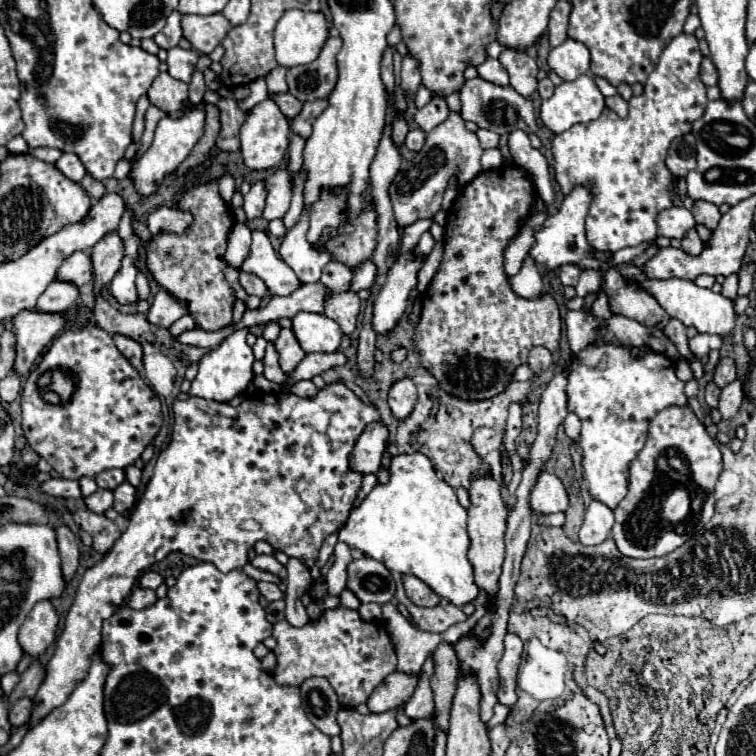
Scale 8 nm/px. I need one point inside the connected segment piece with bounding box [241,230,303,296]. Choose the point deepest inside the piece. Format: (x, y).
(263, 261)

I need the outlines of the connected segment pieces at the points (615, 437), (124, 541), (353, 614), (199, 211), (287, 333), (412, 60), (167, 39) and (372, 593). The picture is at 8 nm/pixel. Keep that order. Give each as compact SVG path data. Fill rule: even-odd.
M595 340L585 346L581 352L573 356L569 366L569 412L575 412L581 418L581 440L579 446L583 448L583 470L587 476L589 492L595 500L615 508L627 494L627 480L629 480L629 464L631 460L643 450L647 440L647 430L651 418L667 408L667 406L685 406L687 396L683 394L683 382L675 376L675 366L663 354L653 354L651 350L641 350L637 356L631 354L631 346L621 342L603 342Z
M343 382L327 384L319 388L313 398L301 398L289 392L261 394L245 400L237 406L221 404L189 396L187 400L173 402L173 434L169 446L159 454L153 476L129 516L129 524L115 546L105 554L101 562L87 568L83 574L75 602L65 618L63 634L57 640L53 658L47 664L47 676L33 698L31 724L37 724L55 706L61 706L77 682L87 674L91 654L101 644L101 624L115 610L125 604L125 596L131 594L137 578L151 564L163 560L169 552L183 552L203 562L215 564L221 572L241 570L249 558L247 552L255 542L265 540L273 550L305 562L313 568L323 540L337 532L353 508L359 494L363 474L351 470L351 454L357 438L373 422L379 422L379 410L375 404L363 402ZM243 520L259 522L259 530L243 530Z
M345 606L323 610L317 620L307 622L301 628L281 620L273 624L273 638L277 640L273 650L277 656L277 666L273 670L275 682L301 686L307 678L323 676L337 692L343 708L357 708L367 702L379 682L383 682L397 664L395 648L383 624L361 622L357 610L349 610Z
M217 180L193 186L181 196L175 208L191 212L193 224L183 234L163 230L155 240L151 238L147 244L147 270L163 290L185 304L189 316L195 320L195 328L217 332L231 324L235 304L235 290L225 278L225 250L229 232L235 224L233 212L221 198Z
M283 328L279 338L275 340L275 348L279 352L279 364L285 372L293 372L295 366L305 358L303 348L299 346L291 328Z
M413 54L403 56L403 70L401 70L401 88L405 94L417 92L421 84L421 74L419 74L419 60Z
M175 10L173 14L169 14L165 28L153 40L159 44L159 48L169 50L169 48L173 48L173 46L179 44L181 36L183 36L183 30L181 30L181 14Z
M363 556L353 560L347 568L347 586L355 596L365 602L385 604L395 600L395 578L393 574L377 560Z

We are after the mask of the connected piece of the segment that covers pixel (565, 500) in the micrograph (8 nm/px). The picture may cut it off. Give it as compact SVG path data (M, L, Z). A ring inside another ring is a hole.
M539 474L531 490L531 508L541 514L565 512L569 508L569 494L555 474Z

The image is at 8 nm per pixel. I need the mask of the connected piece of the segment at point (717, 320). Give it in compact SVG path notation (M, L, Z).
M623 266L621 274L625 278L635 278L641 286L645 286L645 290L649 290L649 294L665 308L665 312L671 318L681 320L685 326L695 326L701 334L717 334L721 338L729 336L733 326L735 326L735 310L733 310L733 300L715 294L707 288L699 288L695 286L695 282L689 280L679 280L679 278L671 278L671 280L647 280L643 270L637 266Z

